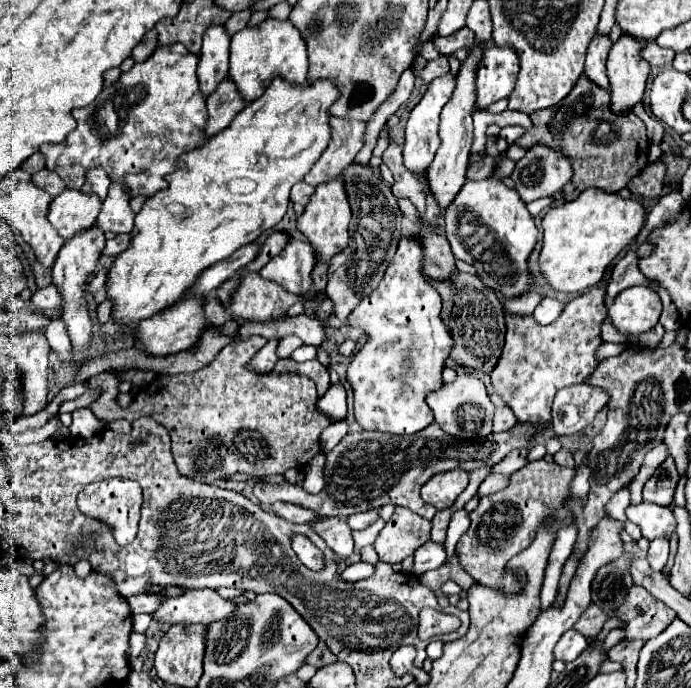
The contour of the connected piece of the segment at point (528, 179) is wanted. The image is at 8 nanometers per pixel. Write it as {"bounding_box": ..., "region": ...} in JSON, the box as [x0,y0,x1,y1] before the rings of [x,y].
{"bounding_box":[511,143,571,203],"region":[[[537,143],[527,149],[521,161],[517,161],[511,179],[515,181],[519,197],[525,203],[531,203],[539,197],[559,193],[571,181],[571,175],[571,159],[567,159],[563,151]]]}

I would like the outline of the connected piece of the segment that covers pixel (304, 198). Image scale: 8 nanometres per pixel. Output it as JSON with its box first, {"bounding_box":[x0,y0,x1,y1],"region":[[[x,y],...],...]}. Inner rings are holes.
{"bounding_box":[291,181,313,205],"region":[[[299,181],[299,183],[291,189],[291,203],[301,203],[301,205],[305,205],[305,203],[309,201],[311,193],[313,193],[313,187],[307,185],[307,183],[303,183],[303,181]]]}

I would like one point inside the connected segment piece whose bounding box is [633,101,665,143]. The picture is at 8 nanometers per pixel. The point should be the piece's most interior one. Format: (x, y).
(655, 129)

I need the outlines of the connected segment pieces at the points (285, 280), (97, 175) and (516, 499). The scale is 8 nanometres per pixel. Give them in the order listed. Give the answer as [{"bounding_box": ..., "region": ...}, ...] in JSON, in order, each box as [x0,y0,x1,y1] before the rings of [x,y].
[{"bounding_box":[259,241,315,297],"region":[[[289,241],[289,245],[271,259],[259,275],[267,281],[279,283],[285,291],[297,297],[309,297],[313,289],[313,269],[315,269],[315,249],[307,241]]]},{"bounding_box":[81,169,111,201],"region":[[[91,169],[91,171],[87,173],[87,181],[85,181],[85,185],[81,187],[81,191],[83,191],[83,193],[95,193],[95,195],[99,195],[99,199],[103,201],[103,199],[107,197],[109,185],[111,185],[111,179],[107,177],[107,173],[105,173],[103,169]]]},{"bounding_box":[457,461,575,593],"region":[[[531,461],[509,477],[509,485],[505,489],[483,497],[477,509],[469,513],[469,531],[457,543],[461,567],[481,585],[503,589],[507,593],[519,593],[523,583],[505,571],[505,563],[535,539],[537,527],[567,497],[567,487],[573,475],[575,469],[561,467],[555,461]]]}]

